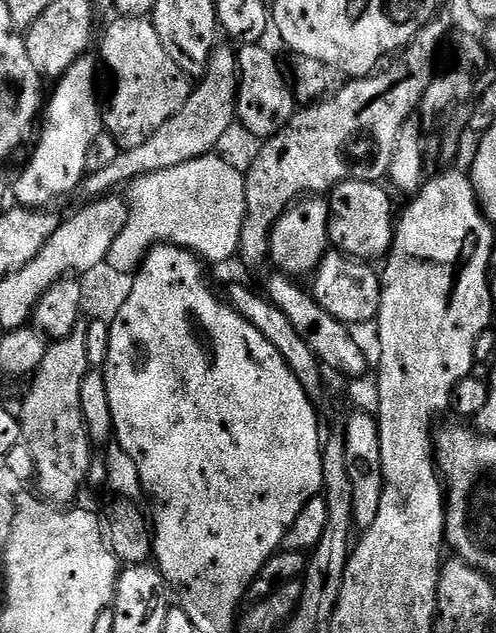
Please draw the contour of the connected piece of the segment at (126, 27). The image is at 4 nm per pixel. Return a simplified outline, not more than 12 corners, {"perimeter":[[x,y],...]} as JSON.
{"perimeter":[[149,18],[100,35],[114,78],[104,127],[127,149],[191,95]]}

